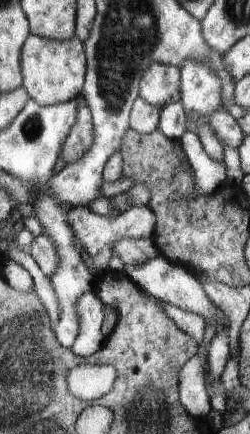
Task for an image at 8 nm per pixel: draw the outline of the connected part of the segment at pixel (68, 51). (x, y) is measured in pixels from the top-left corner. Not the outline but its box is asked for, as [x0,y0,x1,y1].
[19,33,86,105]

